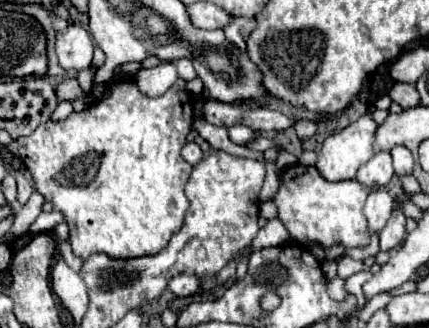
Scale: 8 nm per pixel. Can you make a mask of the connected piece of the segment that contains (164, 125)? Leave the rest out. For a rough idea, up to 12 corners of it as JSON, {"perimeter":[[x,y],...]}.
{"perimeter":[[134,81],[16,141],[76,257],[182,227],[194,101]]}

